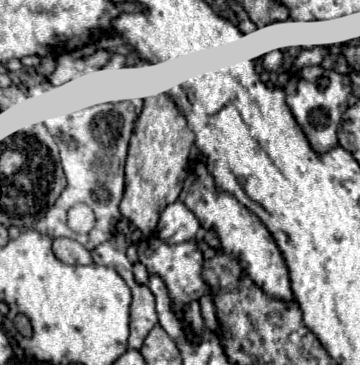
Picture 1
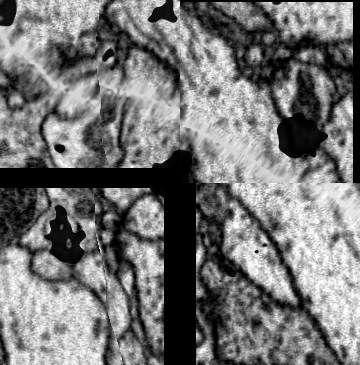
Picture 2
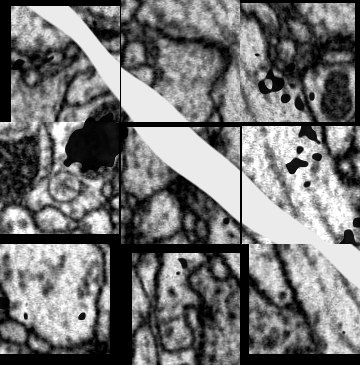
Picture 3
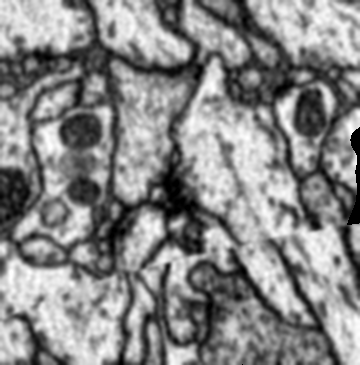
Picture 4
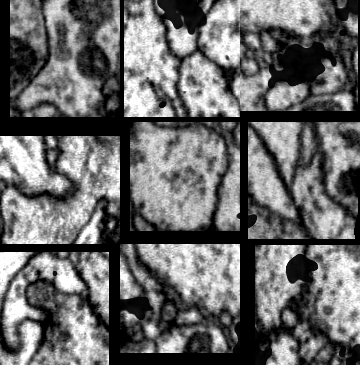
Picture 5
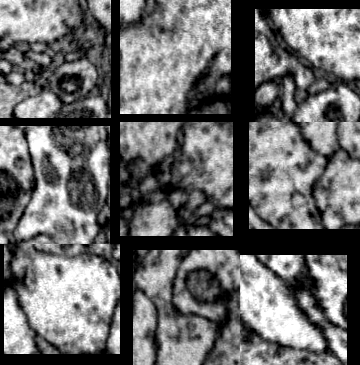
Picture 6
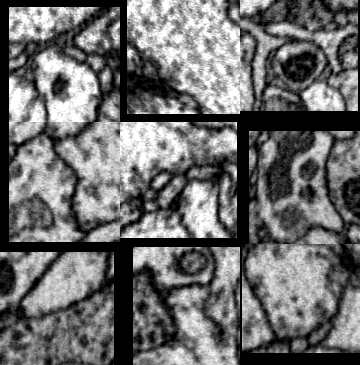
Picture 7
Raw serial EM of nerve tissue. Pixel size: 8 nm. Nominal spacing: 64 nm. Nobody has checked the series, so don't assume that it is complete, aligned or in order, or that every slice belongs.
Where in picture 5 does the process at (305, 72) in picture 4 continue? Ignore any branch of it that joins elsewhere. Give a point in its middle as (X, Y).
(188, 317)

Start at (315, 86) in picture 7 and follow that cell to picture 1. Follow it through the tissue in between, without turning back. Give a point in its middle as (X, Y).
(73, 70)

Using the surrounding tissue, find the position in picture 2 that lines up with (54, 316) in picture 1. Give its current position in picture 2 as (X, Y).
(25, 339)

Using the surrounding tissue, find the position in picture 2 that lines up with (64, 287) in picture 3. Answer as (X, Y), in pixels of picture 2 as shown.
(68, 343)

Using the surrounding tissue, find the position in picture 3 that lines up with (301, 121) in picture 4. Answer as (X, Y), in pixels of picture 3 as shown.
(328, 101)

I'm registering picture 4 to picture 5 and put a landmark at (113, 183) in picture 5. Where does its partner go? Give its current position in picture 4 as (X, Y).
(223, 42)

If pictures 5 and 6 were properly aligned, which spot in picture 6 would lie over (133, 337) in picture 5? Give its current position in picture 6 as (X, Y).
(275, 110)

